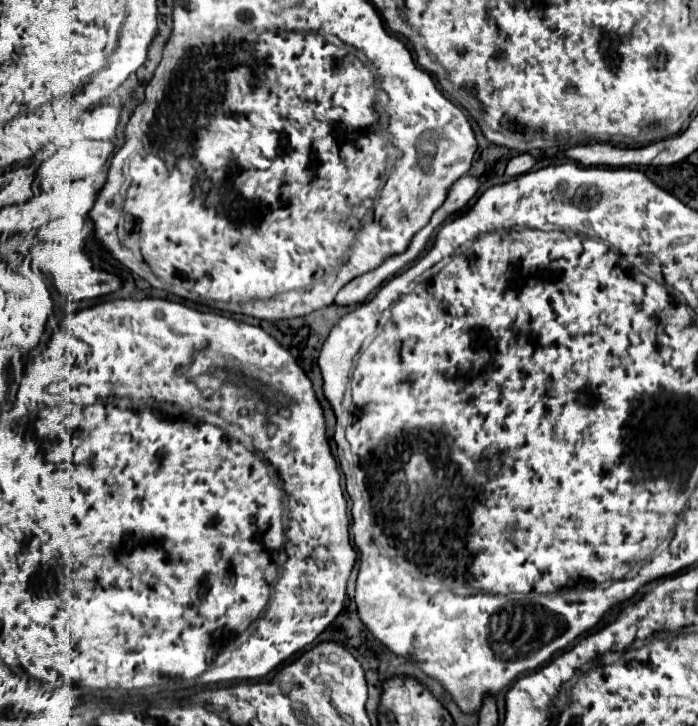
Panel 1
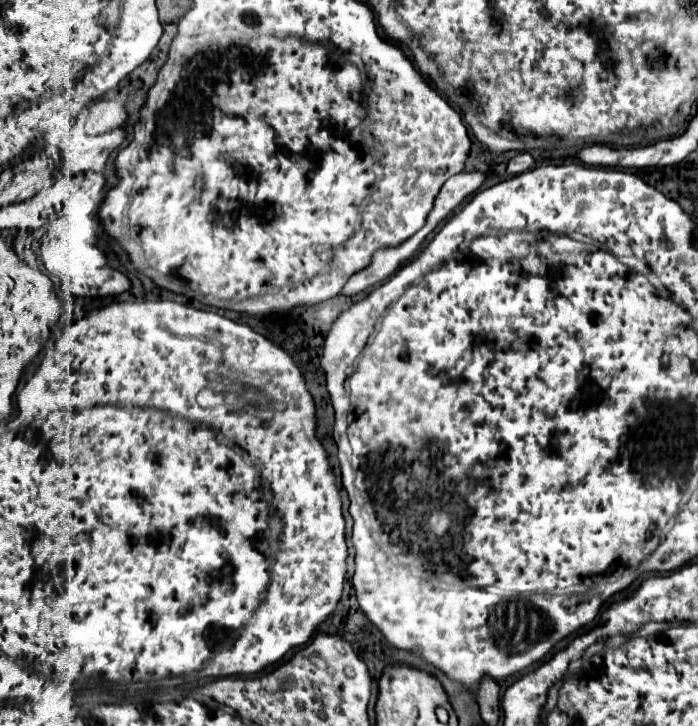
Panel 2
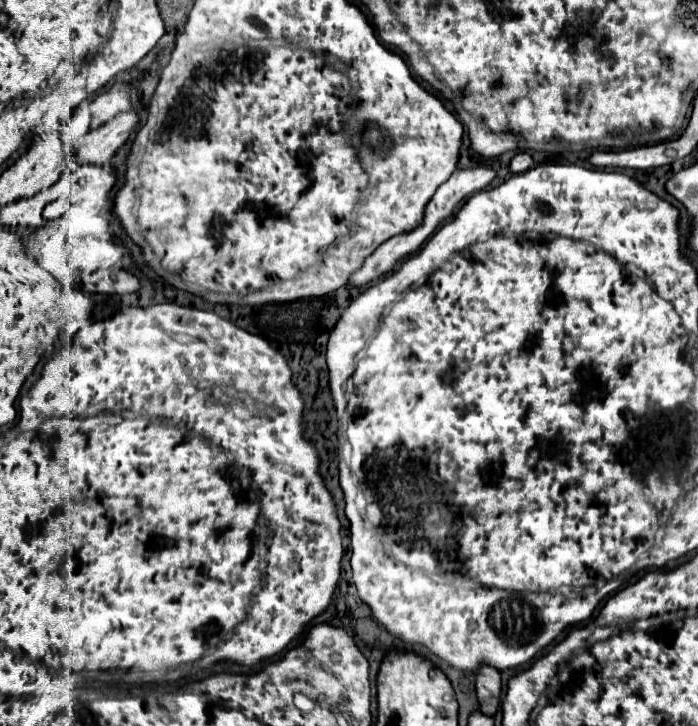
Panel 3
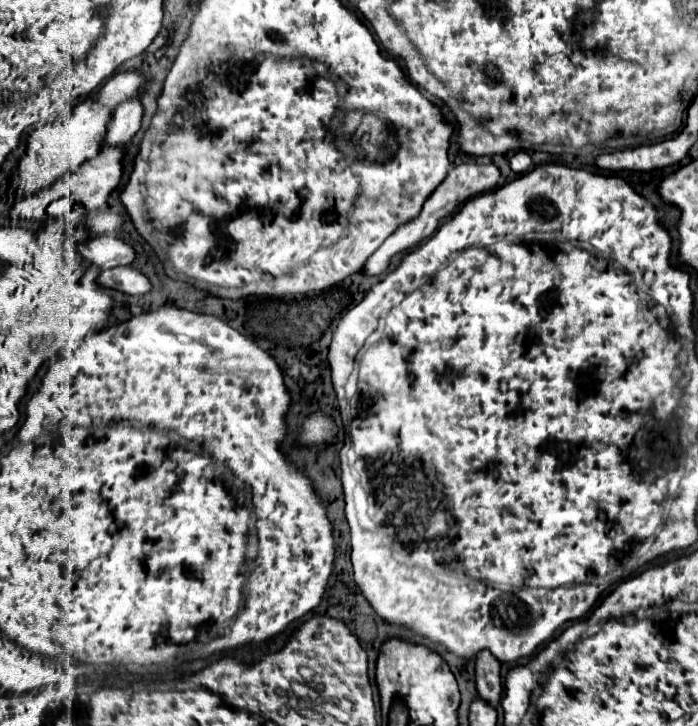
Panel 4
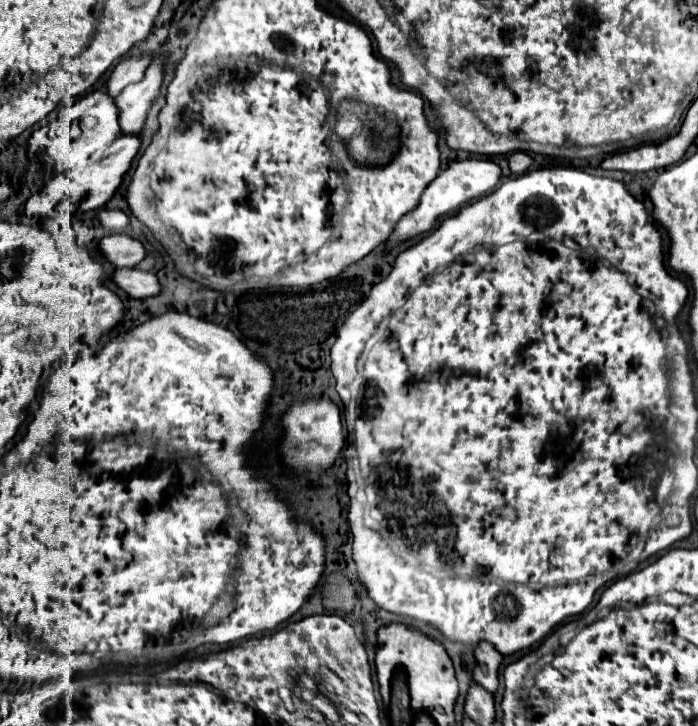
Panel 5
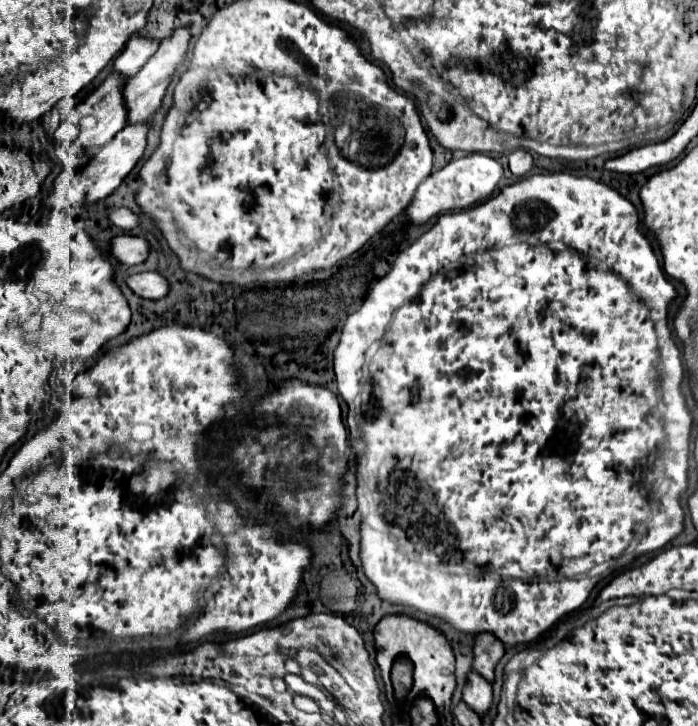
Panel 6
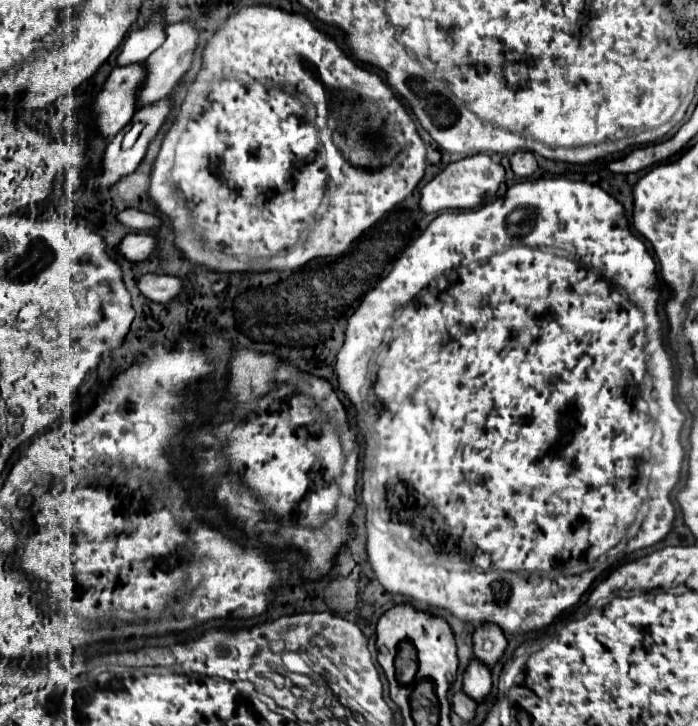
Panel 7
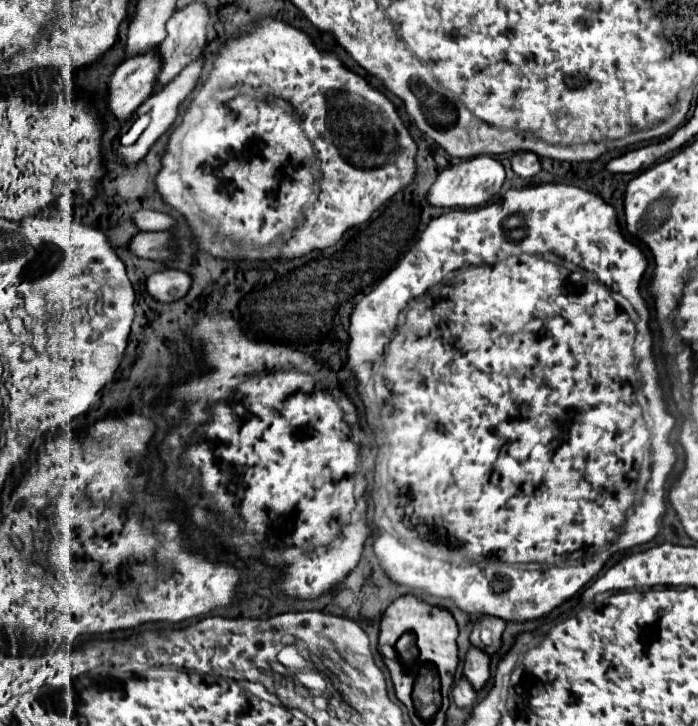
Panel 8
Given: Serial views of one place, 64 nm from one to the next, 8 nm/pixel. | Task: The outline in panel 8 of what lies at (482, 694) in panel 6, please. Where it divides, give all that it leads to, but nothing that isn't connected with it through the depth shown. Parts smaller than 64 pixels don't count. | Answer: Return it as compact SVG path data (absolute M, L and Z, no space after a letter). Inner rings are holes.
M470 646L466 660L464 660L464 676L478 690L488 682L488 678L490 678L490 658L484 654L484 650Z

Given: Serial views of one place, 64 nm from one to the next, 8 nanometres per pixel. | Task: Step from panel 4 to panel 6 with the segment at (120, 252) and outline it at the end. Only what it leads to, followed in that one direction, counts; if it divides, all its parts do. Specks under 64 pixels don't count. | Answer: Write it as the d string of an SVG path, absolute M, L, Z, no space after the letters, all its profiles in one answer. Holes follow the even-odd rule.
M122 234L112 238L112 254L118 262L128 262L126 266L134 266L146 260L150 250L150 244L146 238L132 236L132 234Z

